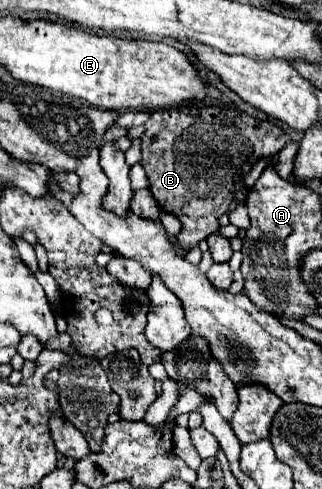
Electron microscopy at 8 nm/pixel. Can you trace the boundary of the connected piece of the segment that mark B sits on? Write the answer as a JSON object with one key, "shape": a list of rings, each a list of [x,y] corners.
{"shape":[[[185,105],[177,109],[153,111],[145,123],[145,133],[141,135],[141,151],[149,191],[157,199],[159,207],[181,221],[181,231],[175,235],[177,243],[189,251],[205,241],[209,235],[219,231],[219,217],[229,211],[229,205],[237,189],[245,187],[245,175],[251,167],[269,155],[277,155],[289,141],[289,135],[275,123],[255,119],[239,109],[227,107],[205,107],[205,105]]]}

